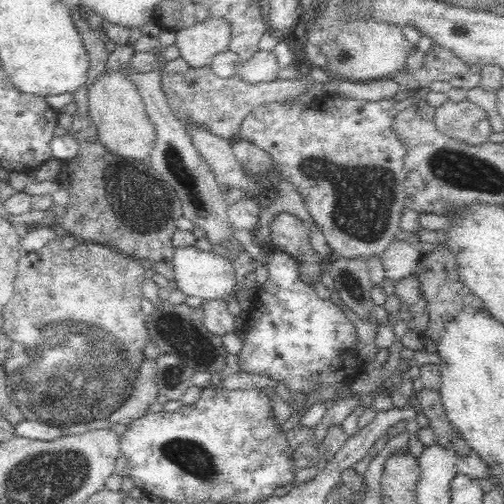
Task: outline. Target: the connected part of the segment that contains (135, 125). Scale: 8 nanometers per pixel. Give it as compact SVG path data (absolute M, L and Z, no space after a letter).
M122 71L104 72L88 88L88 112L97 128L99 141L112 154L133 161L148 158L155 143L155 126L147 115L136 85Z

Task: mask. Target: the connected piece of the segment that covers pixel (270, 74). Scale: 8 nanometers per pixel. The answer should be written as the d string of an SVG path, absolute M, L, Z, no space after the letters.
M258 50L250 60L246 60L242 64L238 77L250 84L256 84L259 82L272 82L279 78L280 72L278 58L273 50Z

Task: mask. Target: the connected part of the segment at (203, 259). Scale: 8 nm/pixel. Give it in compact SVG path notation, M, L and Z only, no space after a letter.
M184 246L176 249L173 258L174 285L176 290L184 293L186 297L198 297L203 302L232 297L235 288L235 270L231 259L226 259L218 254L203 252L194 246Z

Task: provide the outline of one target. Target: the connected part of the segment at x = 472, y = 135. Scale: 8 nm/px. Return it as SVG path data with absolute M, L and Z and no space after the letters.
M467 98L459 102L448 99L435 109L435 125L440 132L470 146L488 142L492 132L484 109Z

